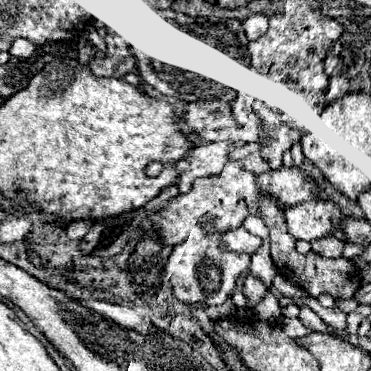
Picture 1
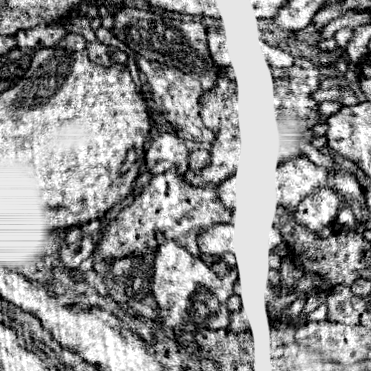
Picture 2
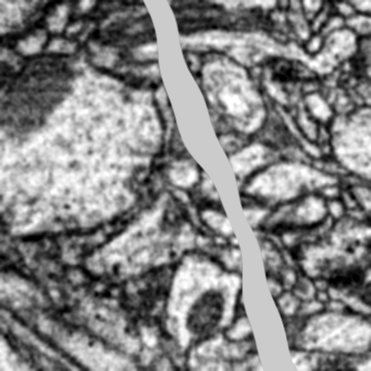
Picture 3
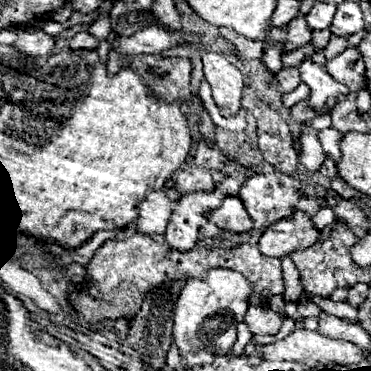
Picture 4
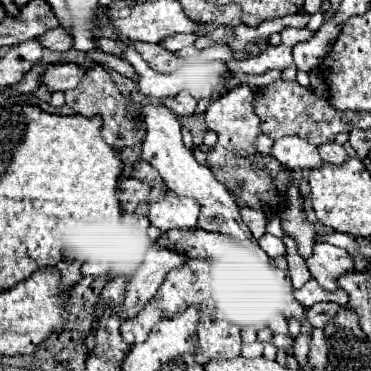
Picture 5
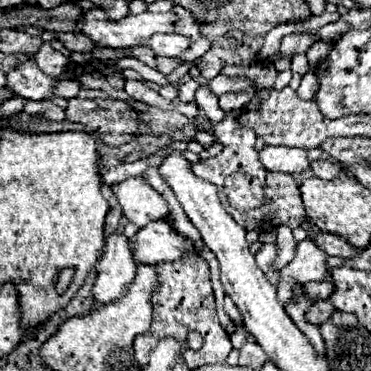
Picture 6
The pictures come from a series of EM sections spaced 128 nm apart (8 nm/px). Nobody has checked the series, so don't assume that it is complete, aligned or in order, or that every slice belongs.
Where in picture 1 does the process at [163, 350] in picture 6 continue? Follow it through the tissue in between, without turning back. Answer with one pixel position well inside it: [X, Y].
[198, 270]

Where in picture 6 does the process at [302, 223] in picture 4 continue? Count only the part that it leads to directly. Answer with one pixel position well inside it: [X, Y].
[156, 243]

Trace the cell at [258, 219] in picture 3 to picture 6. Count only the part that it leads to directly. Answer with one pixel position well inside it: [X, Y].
[140, 205]

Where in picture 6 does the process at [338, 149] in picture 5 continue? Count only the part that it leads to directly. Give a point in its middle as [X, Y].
[324, 170]

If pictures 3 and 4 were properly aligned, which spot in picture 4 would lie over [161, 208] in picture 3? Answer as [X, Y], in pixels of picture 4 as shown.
[182, 204]

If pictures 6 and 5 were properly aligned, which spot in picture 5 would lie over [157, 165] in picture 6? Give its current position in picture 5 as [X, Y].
[157, 167]

